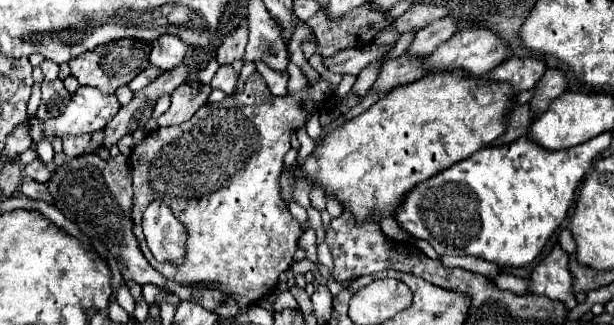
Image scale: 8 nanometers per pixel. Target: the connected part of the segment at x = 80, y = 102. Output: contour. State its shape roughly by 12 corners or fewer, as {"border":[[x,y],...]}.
{"border":[[78,87],[58,119],[32,119],[40,141],[94,133],[118,113],[116,95]]}

